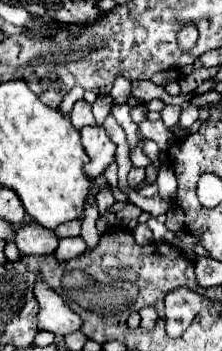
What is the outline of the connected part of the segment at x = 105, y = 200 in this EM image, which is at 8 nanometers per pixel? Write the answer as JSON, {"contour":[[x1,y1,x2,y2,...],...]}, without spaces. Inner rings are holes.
{"contour":[[107,186,105,190,101,190,97,194,97,204,99,204,99,214,103,214,105,210,109,210,113,204,115,204,115,198,113,198,113,190,111,186]]}

